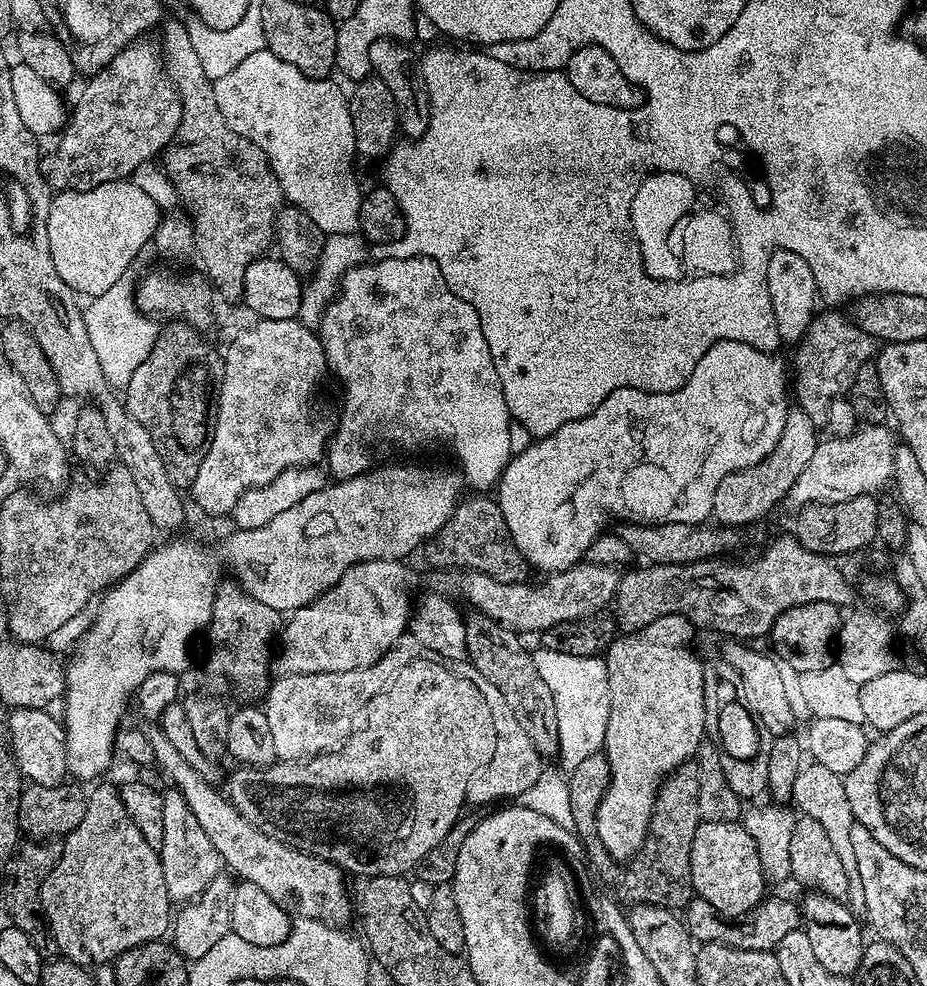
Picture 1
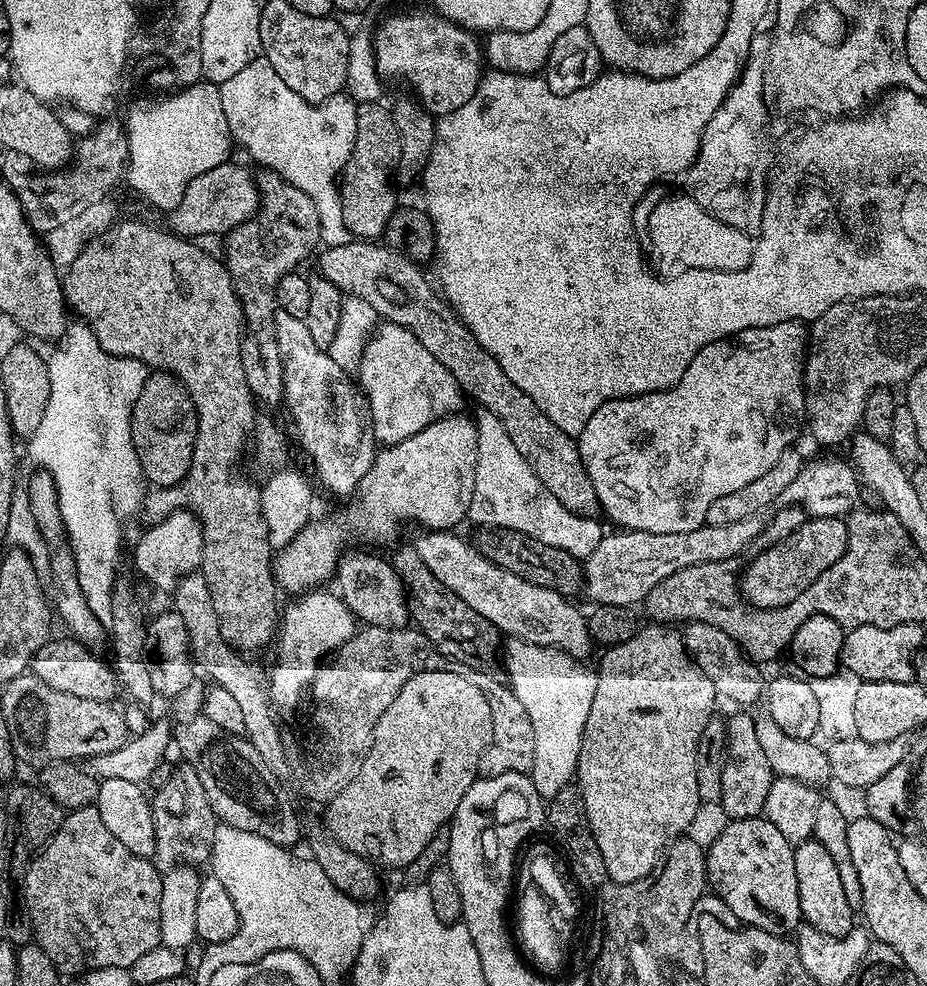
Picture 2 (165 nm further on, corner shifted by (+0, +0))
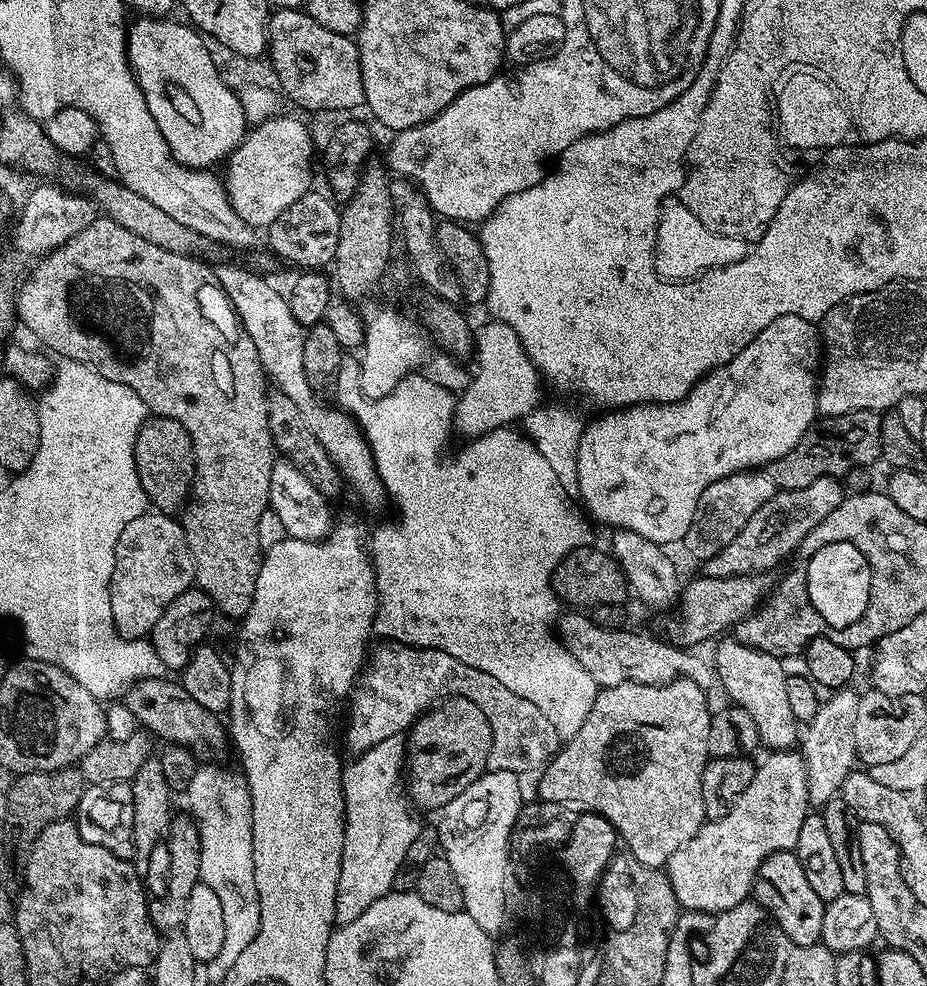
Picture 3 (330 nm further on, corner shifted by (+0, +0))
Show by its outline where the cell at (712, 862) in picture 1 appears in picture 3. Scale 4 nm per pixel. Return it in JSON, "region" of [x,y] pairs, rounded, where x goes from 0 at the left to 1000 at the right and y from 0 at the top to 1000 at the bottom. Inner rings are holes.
{"region":[[[858,863],[837,864],[834,868],[826,869],[816,886],[813,912],[826,922],[848,947],[848,951],[852,951],[852,955],[861,955],[861,959],[878,959],[886,956],[891,914],[878,907]]]}

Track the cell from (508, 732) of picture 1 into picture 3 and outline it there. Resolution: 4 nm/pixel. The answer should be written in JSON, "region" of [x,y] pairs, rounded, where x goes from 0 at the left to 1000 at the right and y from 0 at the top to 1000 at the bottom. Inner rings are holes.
{"region":[[[410,651],[406,658],[400,658],[395,669],[395,676],[383,695],[378,706],[380,719],[375,722],[375,755],[381,759],[381,764],[387,765],[399,761],[408,753],[414,753],[422,746],[431,746],[457,725],[458,721],[467,716],[484,709],[495,708],[511,712],[524,724],[524,732],[529,732],[531,741],[531,756],[529,757],[529,769],[525,782],[528,783],[565,783],[577,784],[586,780],[591,772],[604,762],[606,747],[602,740],[598,740],[593,728],[576,716],[576,712],[567,712],[565,702],[561,700],[546,700],[537,688],[490,667],[471,657],[451,657],[443,653],[430,651]]]}

